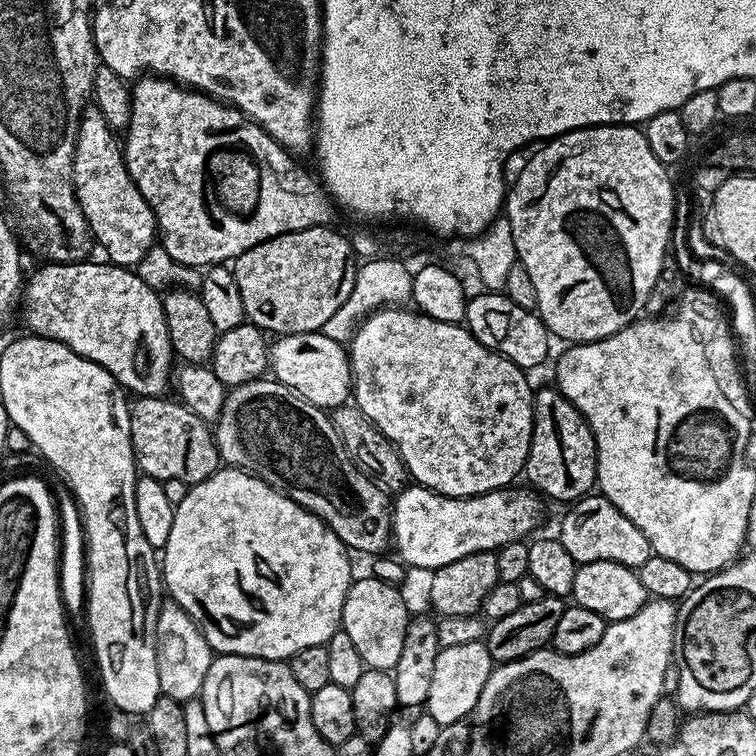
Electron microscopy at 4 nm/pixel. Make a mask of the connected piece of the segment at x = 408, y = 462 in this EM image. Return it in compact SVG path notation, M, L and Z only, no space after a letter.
M404 306L382 307L370 313L361 322L350 343L350 359L352 361L352 391L356 407L374 422L376 429L386 438L390 438L392 445L400 451L404 465L408 467L408 475L417 485L440 492L443 496L481 496L499 488L509 487L517 475L523 473L524 464L528 461L528 451L532 441L532 401L534 388L528 385L525 369L519 368L505 356L491 352L478 338L474 338L463 323L451 324L438 322L434 318L425 316L419 310L411 310Z

